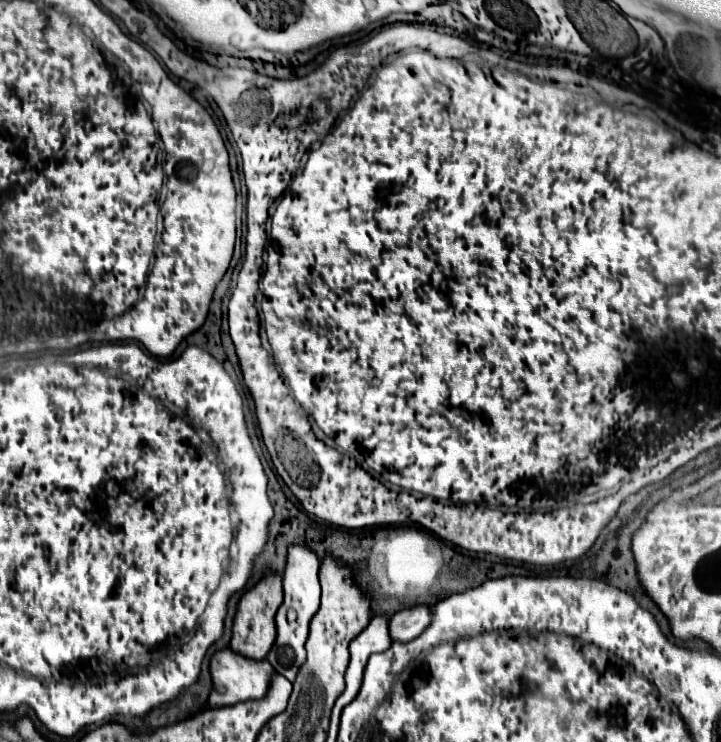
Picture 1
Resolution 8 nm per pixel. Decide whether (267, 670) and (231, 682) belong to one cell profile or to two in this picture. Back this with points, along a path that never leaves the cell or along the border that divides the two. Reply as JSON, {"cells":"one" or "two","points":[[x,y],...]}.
{"cells":"one","points":[[229,681]]}

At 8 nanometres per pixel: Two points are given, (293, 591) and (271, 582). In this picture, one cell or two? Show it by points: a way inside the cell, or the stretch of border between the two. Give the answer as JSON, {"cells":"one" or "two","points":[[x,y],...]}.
{"cells":"two","points":[[266,660],[276,638],[275,616],[280,605],[283,603],[283,577],[281,574]]}

